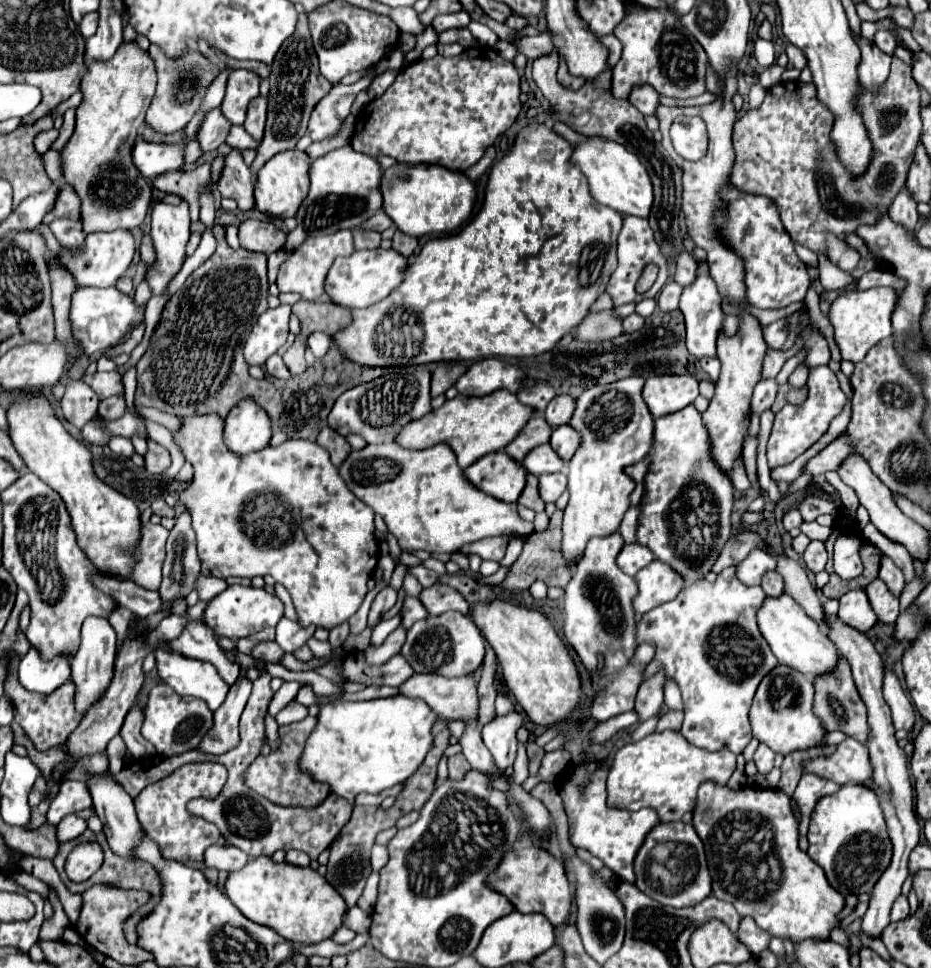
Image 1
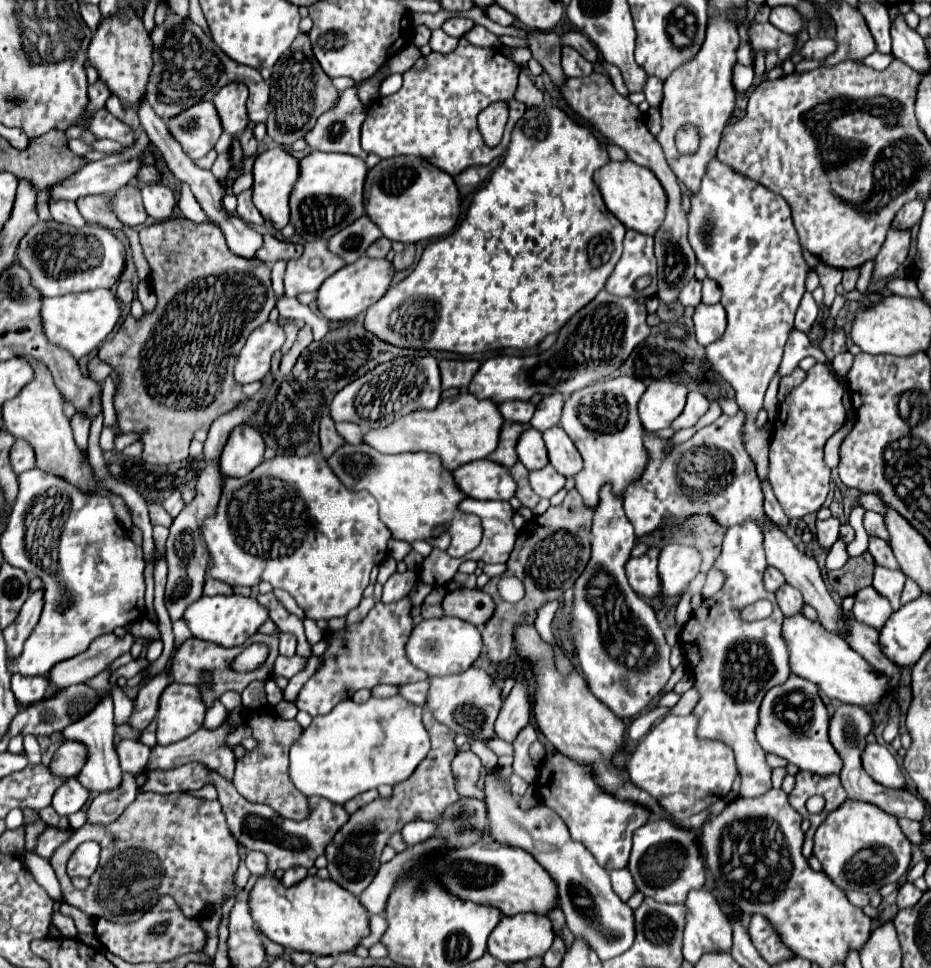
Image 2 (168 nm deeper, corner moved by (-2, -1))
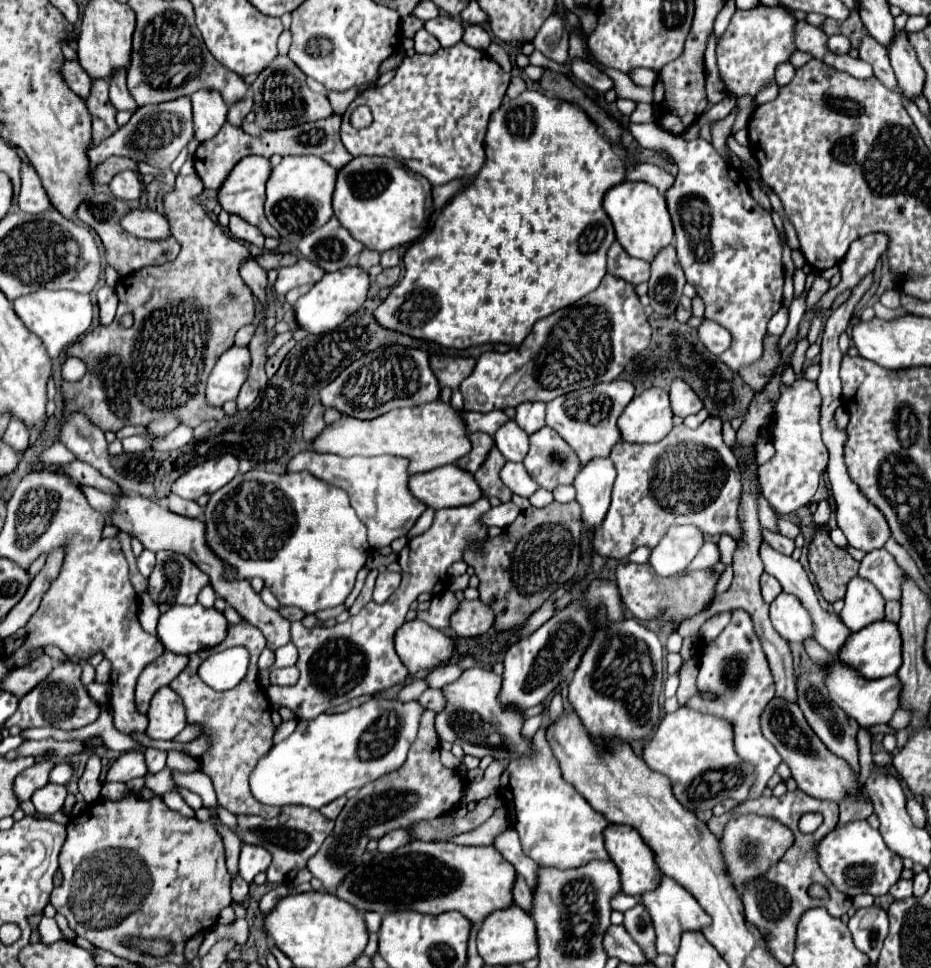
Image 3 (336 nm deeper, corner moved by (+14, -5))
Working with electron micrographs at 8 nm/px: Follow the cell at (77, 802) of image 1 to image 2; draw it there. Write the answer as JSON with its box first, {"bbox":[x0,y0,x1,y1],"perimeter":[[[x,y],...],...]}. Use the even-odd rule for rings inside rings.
{"bbox":[52,778,88,816],"perimeter":[[[72,778],[72,780],[66,780],[54,792],[52,806],[60,816],[70,816],[70,814],[82,810],[86,800],[88,800],[88,790],[76,778]]]}

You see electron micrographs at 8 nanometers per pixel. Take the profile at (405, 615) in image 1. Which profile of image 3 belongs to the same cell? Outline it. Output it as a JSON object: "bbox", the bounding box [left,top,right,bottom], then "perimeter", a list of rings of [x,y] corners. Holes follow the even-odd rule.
{"bbox":[418,590,458,628],"perimeter":[[[444,590],[442,594],[436,594],[432,598],[432,604],[426,612],[418,612],[418,620],[424,620],[426,624],[430,624],[432,628],[448,628],[448,620],[450,620],[450,614],[456,610],[458,606],[458,600],[454,596],[452,590]]]}

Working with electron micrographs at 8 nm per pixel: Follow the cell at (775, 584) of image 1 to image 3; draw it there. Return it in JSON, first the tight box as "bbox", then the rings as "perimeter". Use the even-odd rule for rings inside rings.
{"bbox":[770,592,812,642],"perimeter":[[[782,592],[770,604],[770,620],[776,632],[788,642],[802,642],[812,636],[812,620],[802,608],[800,600],[792,594]]]}

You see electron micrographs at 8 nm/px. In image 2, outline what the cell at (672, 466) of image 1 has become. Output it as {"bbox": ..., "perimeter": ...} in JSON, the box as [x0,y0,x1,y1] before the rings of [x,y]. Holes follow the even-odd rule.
{"bbox":[672,392,710,430],"perimeter":[[[690,392],[688,394],[688,402],[686,402],[686,408],[684,412],[672,422],[672,428],[674,430],[682,430],[682,428],[690,428],[698,422],[698,418],[702,418],[708,410],[710,402],[708,398],[702,394],[702,392]]]}

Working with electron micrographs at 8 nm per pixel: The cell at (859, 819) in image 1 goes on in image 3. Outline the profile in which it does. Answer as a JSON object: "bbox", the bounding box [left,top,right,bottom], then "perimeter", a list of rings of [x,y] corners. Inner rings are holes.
{"bbox":[816,820,902,896],"perimeter":[[[866,820],[838,824],[816,844],[816,852],[822,872],[828,876],[832,886],[846,896],[856,896],[864,892],[872,896],[882,896],[890,890],[892,884],[898,882],[902,872],[902,858],[886,846],[880,832],[874,830]]]}

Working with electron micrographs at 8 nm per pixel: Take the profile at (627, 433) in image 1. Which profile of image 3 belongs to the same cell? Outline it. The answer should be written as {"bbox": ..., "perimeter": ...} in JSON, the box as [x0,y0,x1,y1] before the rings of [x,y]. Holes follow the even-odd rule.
{"bbox":[546,380,634,468],"perimeter":[[[614,380],[614,382],[598,384],[586,390],[570,392],[566,396],[560,396],[548,402],[546,426],[556,430],[560,438],[568,442],[568,446],[576,452],[580,466],[584,468],[588,460],[610,456],[612,446],[620,440],[620,430],[616,426],[616,420],[632,398],[634,398],[634,386],[632,382],[626,382],[626,380]]]}

